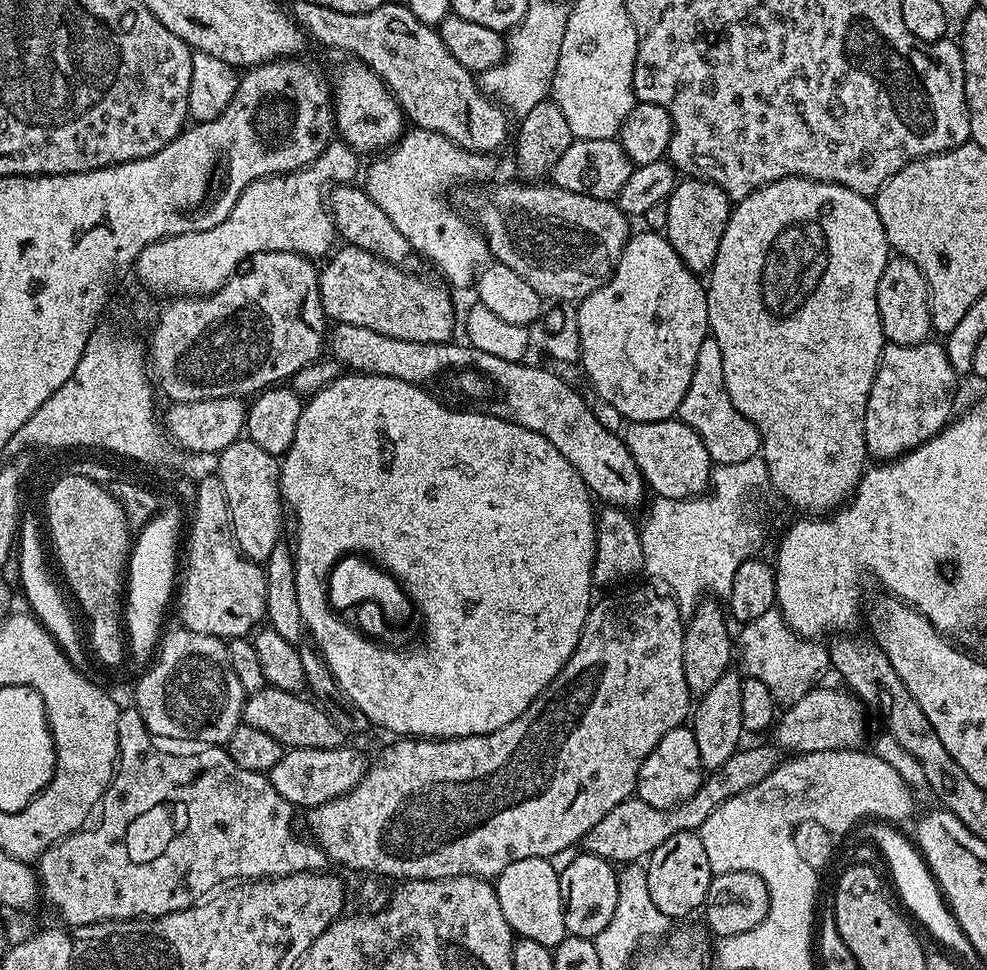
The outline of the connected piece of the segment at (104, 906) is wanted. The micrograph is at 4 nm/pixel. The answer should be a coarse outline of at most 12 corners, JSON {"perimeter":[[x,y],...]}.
{"perimeter":[[135,706],[100,821],[38,857],[65,925],[319,872],[294,806]]}

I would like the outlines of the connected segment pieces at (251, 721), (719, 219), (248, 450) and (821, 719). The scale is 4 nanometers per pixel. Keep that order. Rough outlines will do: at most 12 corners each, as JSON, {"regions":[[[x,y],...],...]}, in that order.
{"regions":[[[265,686],[243,723],[285,749],[334,750],[346,733],[331,711]],[[684,178],[668,197],[666,235],[690,271],[707,274],[730,201]],[[241,438],[214,472],[247,560],[281,543],[280,460]],[[840,688],[799,693],[774,724],[788,754],[865,747],[866,705]]]}

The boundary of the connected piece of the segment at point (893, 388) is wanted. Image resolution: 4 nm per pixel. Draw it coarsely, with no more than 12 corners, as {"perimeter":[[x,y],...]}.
{"perimeter":[[885,343],[864,419],[887,462],[953,419],[943,343]]}

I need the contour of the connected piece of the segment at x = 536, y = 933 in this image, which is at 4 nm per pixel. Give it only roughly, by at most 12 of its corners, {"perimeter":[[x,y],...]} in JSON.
{"perimeter":[[510,862],[498,906],[519,939],[556,949],[568,935],[557,865]]}

